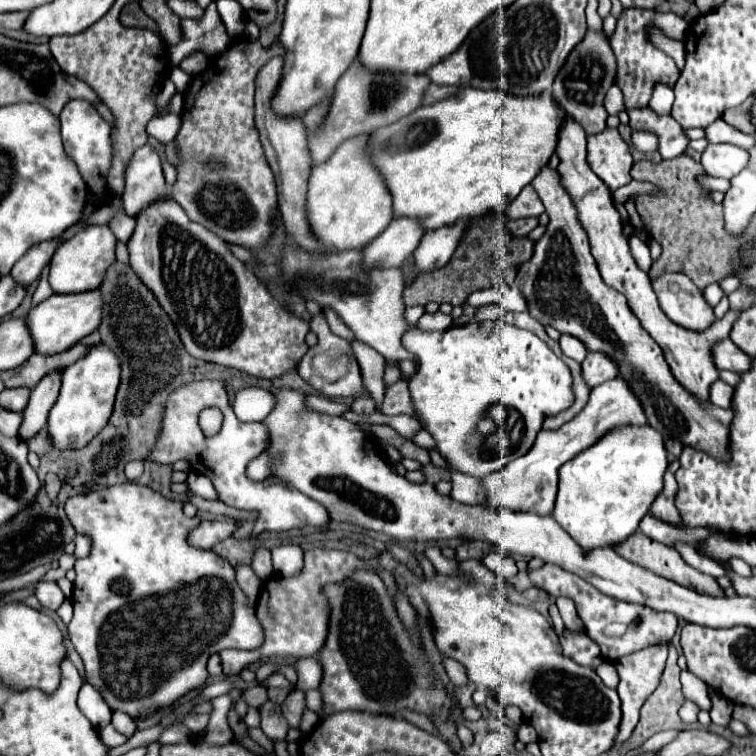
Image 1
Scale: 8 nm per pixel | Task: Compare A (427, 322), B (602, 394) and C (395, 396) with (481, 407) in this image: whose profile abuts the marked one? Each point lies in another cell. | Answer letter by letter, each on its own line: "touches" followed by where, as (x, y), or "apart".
A: touches (433, 329)
B: touches (513, 459)
C: touches (412, 404)

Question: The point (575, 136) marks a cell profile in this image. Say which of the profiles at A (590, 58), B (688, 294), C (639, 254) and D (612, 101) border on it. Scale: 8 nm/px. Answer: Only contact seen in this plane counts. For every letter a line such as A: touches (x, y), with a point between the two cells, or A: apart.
A: touches (578, 121)
B: touches (670, 318)
C: touches (634, 258)
D: apart

